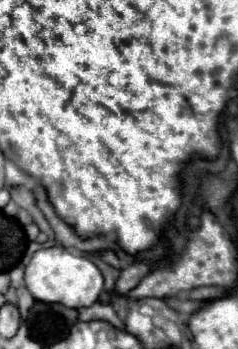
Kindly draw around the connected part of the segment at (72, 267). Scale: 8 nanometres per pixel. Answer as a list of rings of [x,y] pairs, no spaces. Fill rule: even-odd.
[[[52,246],[38,250],[30,264],[25,267],[24,281],[34,300],[46,304],[64,304],[68,308],[84,308],[98,302],[100,294],[104,292],[104,278],[102,272],[96,268],[92,260],[86,256],[74,254],[64,246]]]

